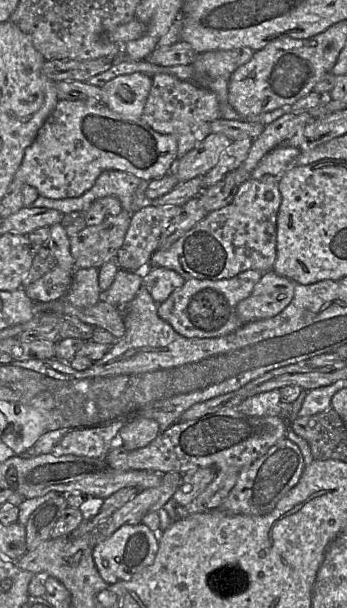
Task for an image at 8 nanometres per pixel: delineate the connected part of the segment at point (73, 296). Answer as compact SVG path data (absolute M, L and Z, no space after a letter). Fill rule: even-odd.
M98 268L75 269L64 299L75 307L88 308L97 304L102 298L98 274Z

